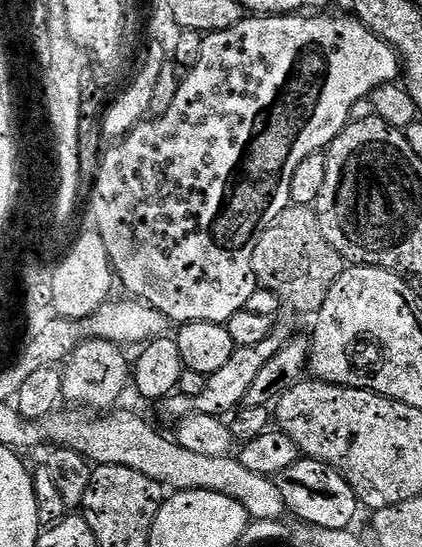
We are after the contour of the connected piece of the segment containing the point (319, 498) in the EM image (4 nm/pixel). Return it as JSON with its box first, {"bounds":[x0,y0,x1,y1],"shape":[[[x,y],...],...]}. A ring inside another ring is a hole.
{"bounds":[273,459,361,529],"shape":[[[300,459],[293,463],[293,467],[285,467],[285,471],[278,473],[273,480],[287,505],[287,513],[300,517],[315,529],[346,529],[352,524],[350,521],[354,519],[355,512],[361,509],[360,501],[344,474],[325,462]]]}

